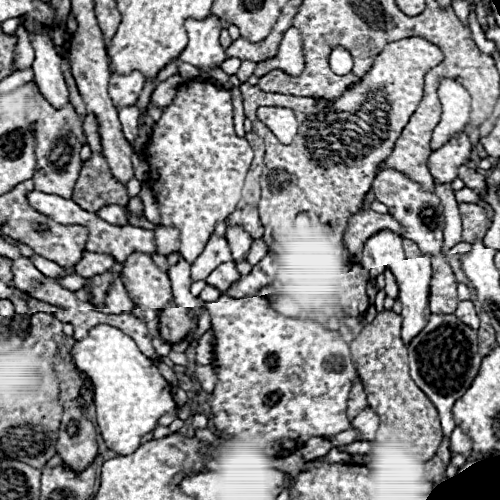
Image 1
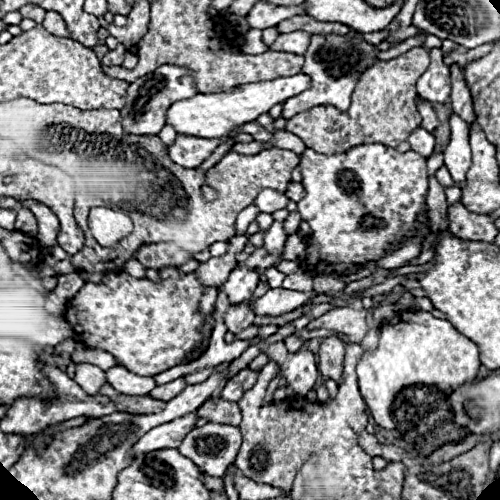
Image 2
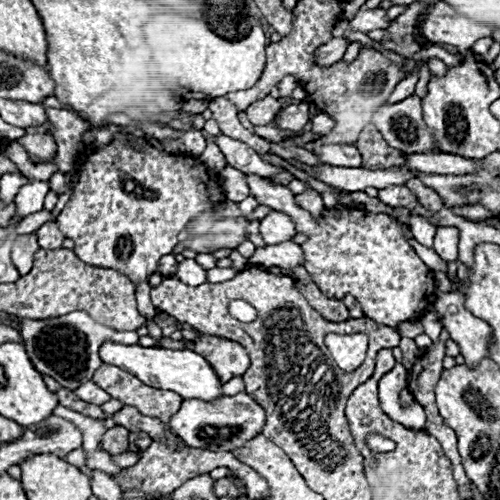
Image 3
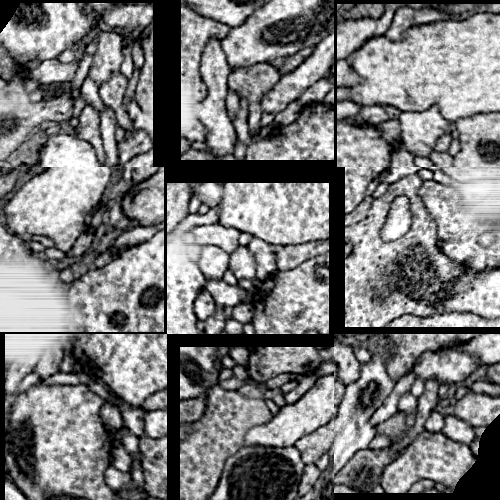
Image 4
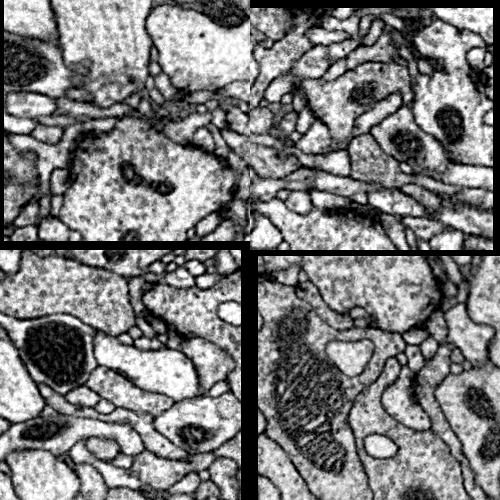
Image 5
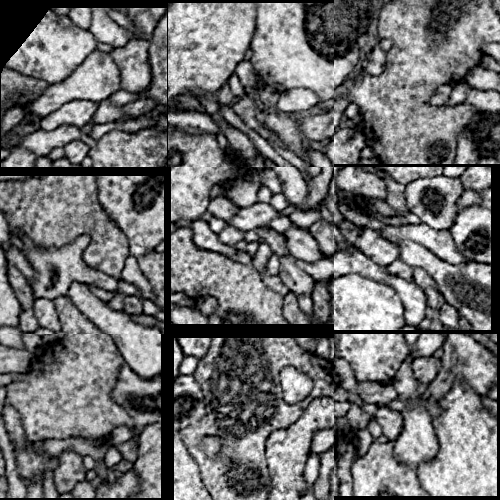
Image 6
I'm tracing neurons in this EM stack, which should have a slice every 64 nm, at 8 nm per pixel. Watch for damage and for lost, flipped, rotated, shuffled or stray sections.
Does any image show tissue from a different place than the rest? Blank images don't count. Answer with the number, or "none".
none

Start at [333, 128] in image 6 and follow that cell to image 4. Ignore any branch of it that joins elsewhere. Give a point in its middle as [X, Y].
[145, 167]

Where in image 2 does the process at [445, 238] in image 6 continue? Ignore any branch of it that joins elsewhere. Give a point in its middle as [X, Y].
[169, 434]

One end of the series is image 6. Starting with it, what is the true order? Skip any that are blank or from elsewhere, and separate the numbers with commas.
6, 2, 3, 5, 1, 4

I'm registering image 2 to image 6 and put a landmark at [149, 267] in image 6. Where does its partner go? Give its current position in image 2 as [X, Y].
[281, 158]

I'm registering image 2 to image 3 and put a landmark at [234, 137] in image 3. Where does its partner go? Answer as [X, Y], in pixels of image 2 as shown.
[330, 314]

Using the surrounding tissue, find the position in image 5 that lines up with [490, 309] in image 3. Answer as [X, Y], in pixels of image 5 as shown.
[499, 316]

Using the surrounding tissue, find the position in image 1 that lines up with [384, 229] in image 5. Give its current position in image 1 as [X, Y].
[148, 145]

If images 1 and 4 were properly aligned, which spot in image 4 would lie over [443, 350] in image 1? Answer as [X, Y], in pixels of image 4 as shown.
[266, 474]

